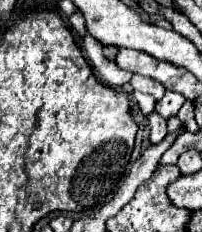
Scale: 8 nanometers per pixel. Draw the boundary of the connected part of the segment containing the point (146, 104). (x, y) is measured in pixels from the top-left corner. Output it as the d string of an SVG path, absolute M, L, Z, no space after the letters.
M134 91L132 95L134 95L134 99L136 99L136 103L138 103L138 107L140 107L140 111L142 111L144 115L148 115L148 113L154 111L154 103L156 103L156 101L154 101L150 95L144 95L144 93L138 93L138 91Z

